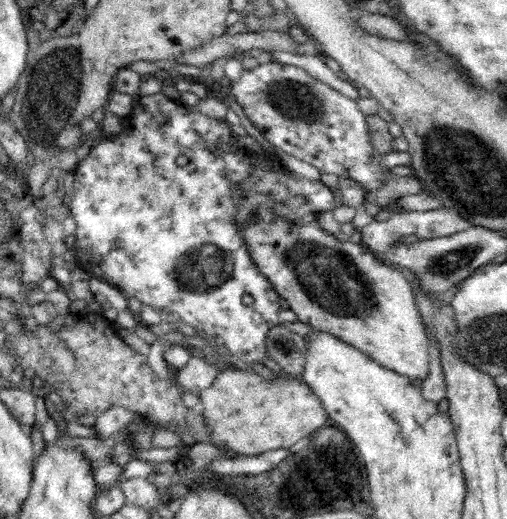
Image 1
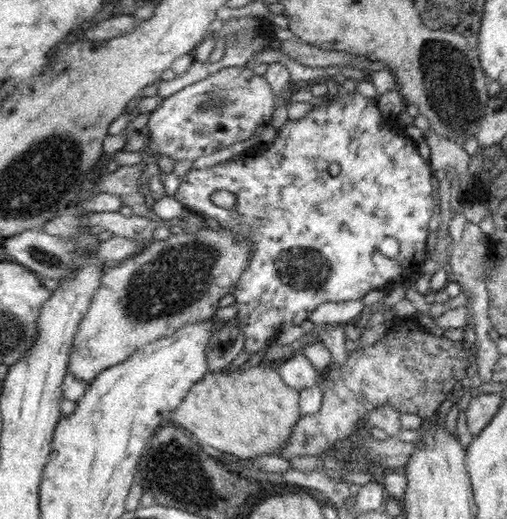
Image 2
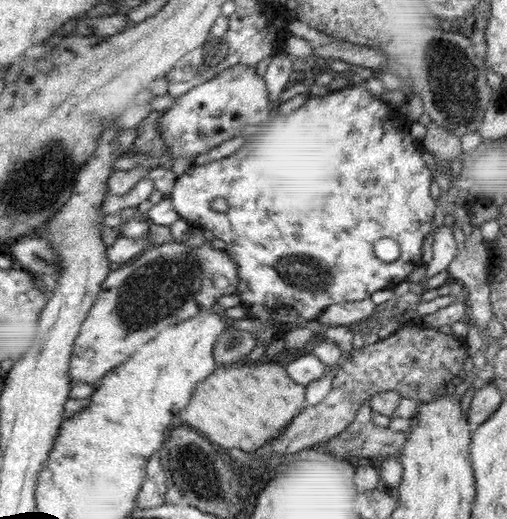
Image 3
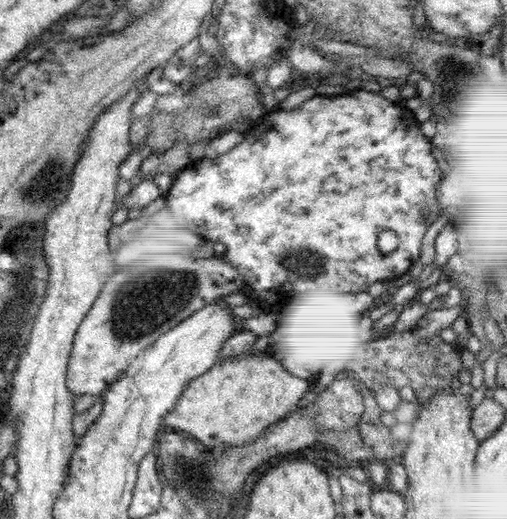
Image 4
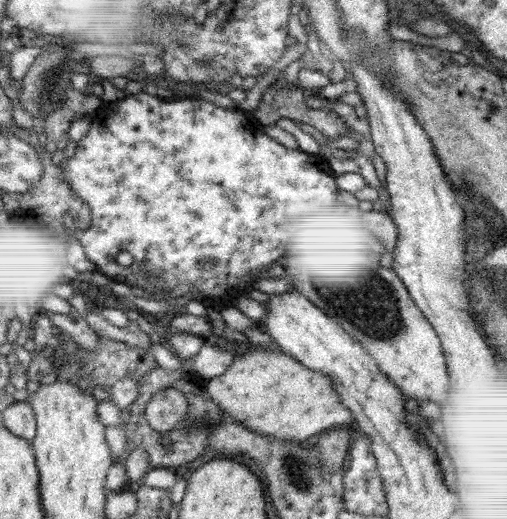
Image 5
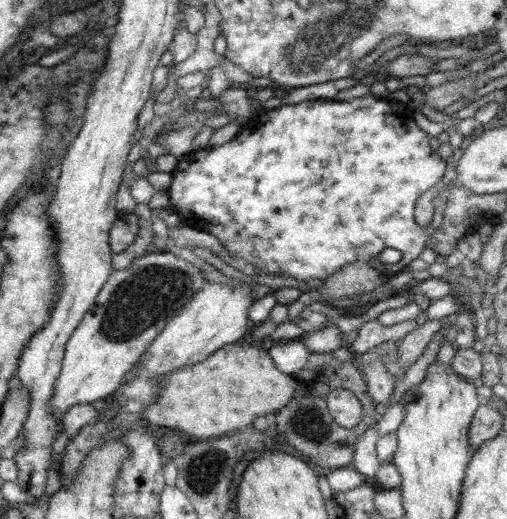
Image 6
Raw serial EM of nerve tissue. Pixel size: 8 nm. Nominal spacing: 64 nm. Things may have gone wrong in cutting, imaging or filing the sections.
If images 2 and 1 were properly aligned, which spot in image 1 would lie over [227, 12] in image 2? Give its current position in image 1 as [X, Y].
[283, 9]

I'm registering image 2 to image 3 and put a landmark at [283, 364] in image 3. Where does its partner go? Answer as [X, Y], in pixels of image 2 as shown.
[272, 363]

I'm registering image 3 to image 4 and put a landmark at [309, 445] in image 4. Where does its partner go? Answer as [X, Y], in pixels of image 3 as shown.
[300, 450]

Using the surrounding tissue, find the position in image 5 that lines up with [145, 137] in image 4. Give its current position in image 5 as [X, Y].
[359, 133]

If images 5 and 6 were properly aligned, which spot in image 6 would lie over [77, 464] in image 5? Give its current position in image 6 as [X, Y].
[429, 464]

